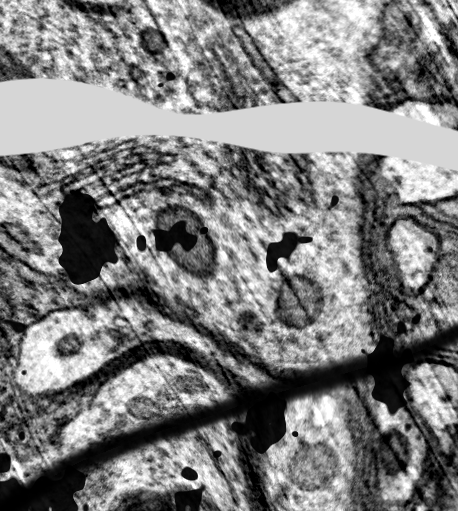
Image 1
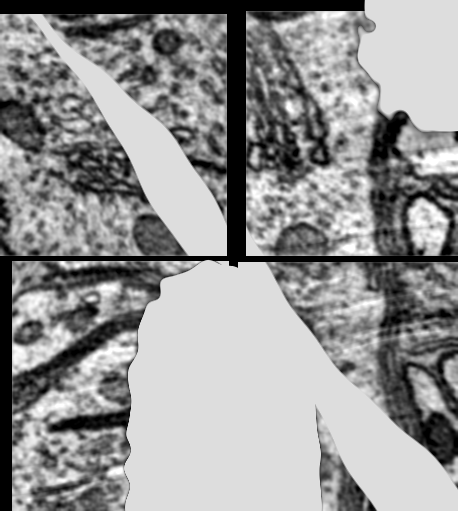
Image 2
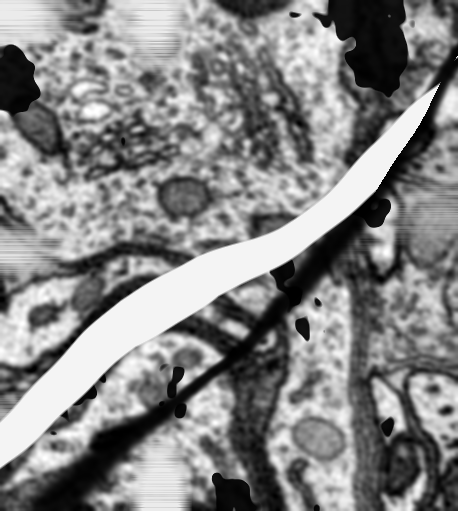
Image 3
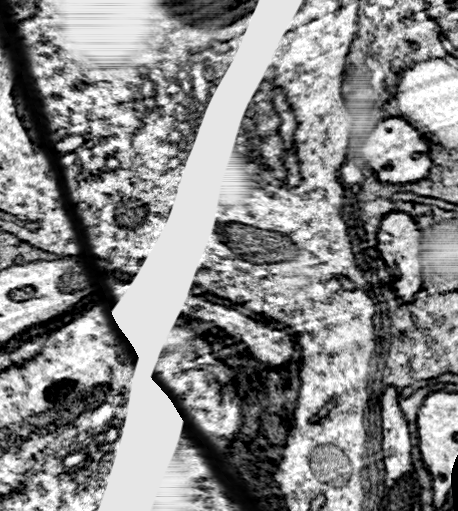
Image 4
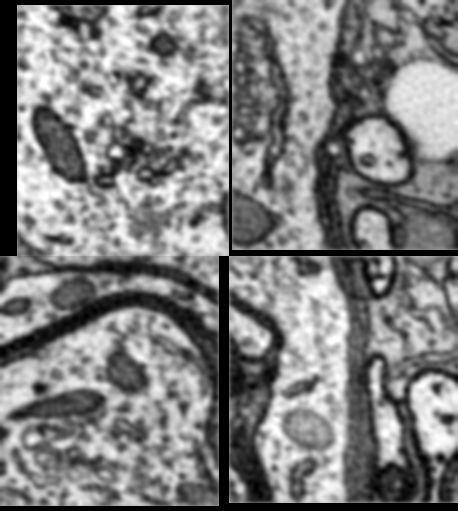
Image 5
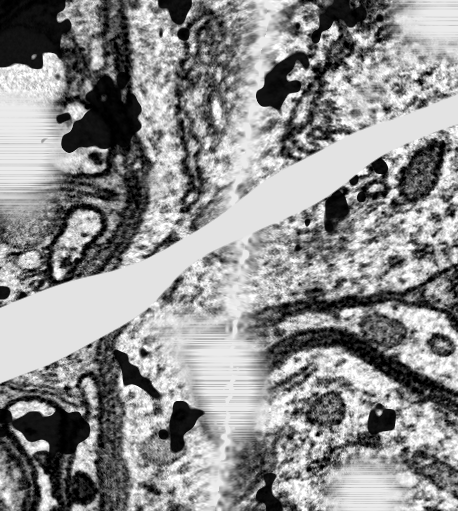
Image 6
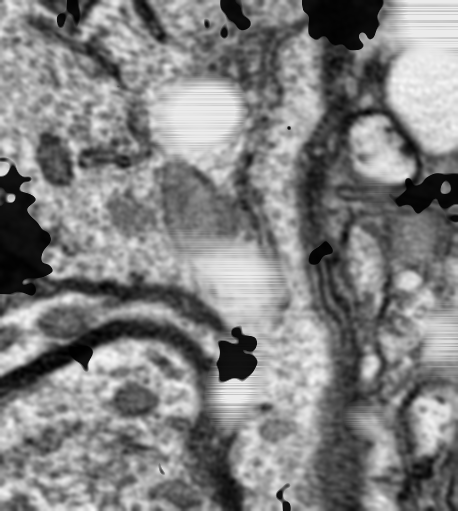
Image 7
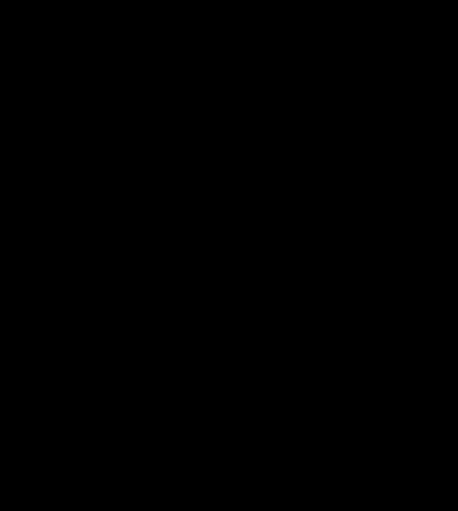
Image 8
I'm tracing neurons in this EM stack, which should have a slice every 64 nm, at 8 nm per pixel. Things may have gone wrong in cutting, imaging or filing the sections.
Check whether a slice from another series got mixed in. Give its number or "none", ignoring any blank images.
none

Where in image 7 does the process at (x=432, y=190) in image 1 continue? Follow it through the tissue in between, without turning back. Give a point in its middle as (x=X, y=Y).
(x=374, y=135)

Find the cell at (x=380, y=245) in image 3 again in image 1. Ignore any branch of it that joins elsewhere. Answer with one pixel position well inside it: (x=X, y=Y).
(x=415, y=250)

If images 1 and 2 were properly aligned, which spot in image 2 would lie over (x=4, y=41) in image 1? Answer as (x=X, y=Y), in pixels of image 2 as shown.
(x=1, y=77)

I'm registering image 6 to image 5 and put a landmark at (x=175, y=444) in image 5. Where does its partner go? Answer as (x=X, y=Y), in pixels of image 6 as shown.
(x=287, y=468)

